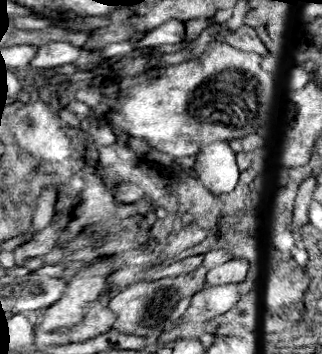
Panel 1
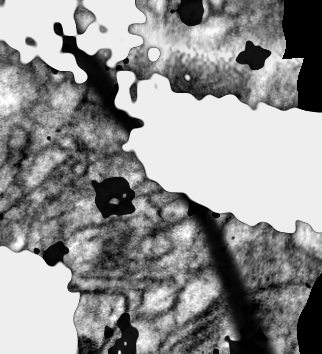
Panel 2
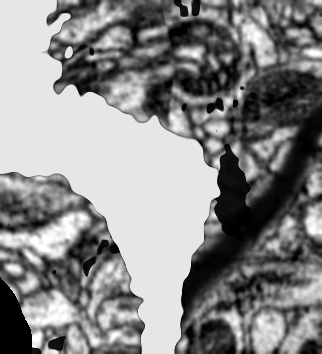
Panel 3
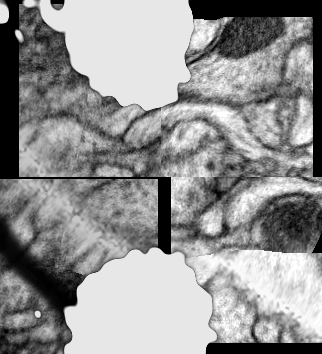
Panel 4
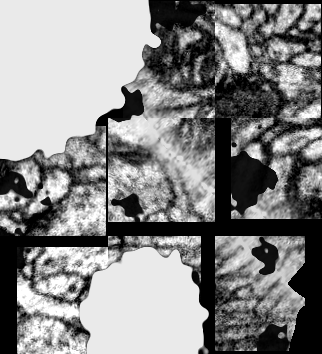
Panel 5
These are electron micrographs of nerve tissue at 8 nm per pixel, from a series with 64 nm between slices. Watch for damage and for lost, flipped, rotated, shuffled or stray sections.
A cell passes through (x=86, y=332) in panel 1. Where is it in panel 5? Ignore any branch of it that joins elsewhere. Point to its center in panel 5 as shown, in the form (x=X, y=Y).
(x=94, y=231)

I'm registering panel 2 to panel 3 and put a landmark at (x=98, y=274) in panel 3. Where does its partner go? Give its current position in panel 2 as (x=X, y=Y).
(x=64, y=207)

